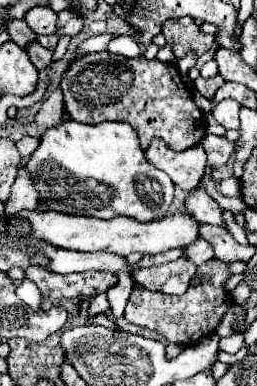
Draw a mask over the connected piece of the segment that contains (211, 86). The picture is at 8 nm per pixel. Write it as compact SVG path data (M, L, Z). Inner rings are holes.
M218 74L218 76L214 76L214 78L202 78L202 76L198 76L196 80L194 80L194 88L202 94L202 96L206 96L208 100L212 98L212 94L216 94L216 90L220 88L224 84L224 78Z

